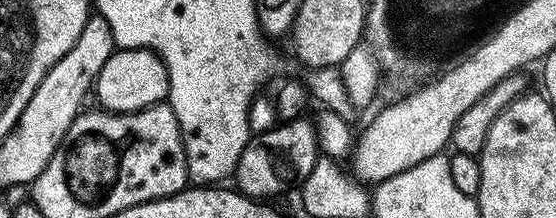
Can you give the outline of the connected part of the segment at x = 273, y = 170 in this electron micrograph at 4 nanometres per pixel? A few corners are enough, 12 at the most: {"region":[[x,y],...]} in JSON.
{"region":[[306,117],[255,134],[232,176],[270,201],[297,188],[320,156]]}

